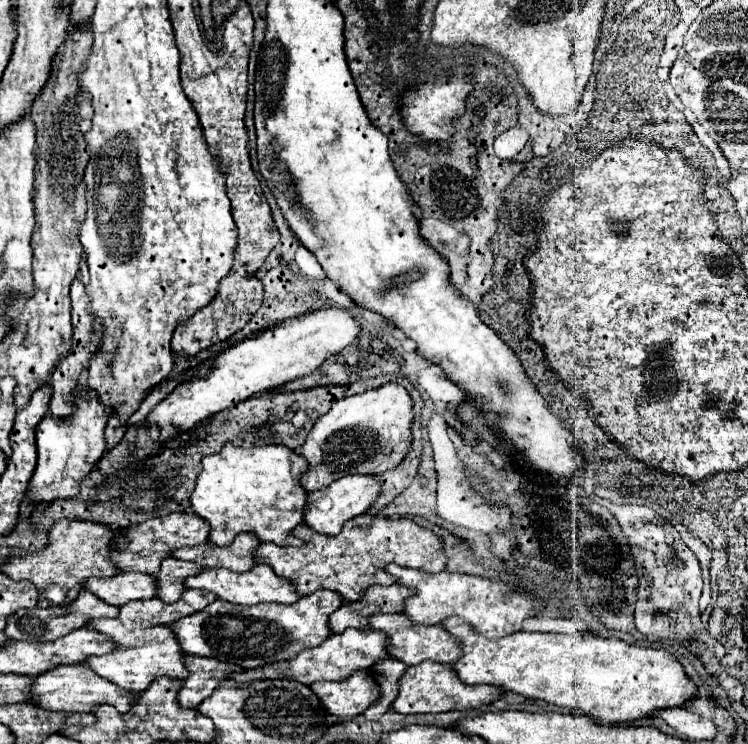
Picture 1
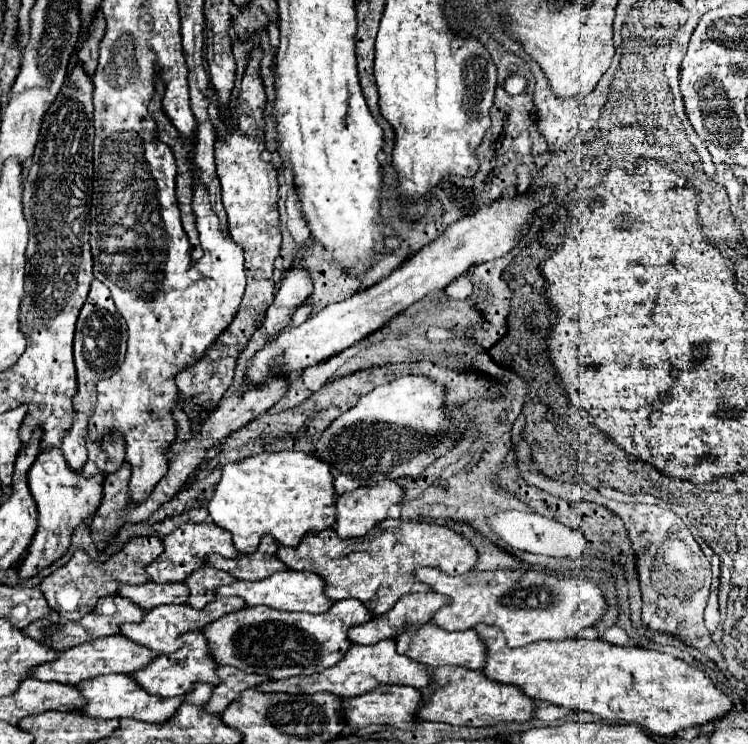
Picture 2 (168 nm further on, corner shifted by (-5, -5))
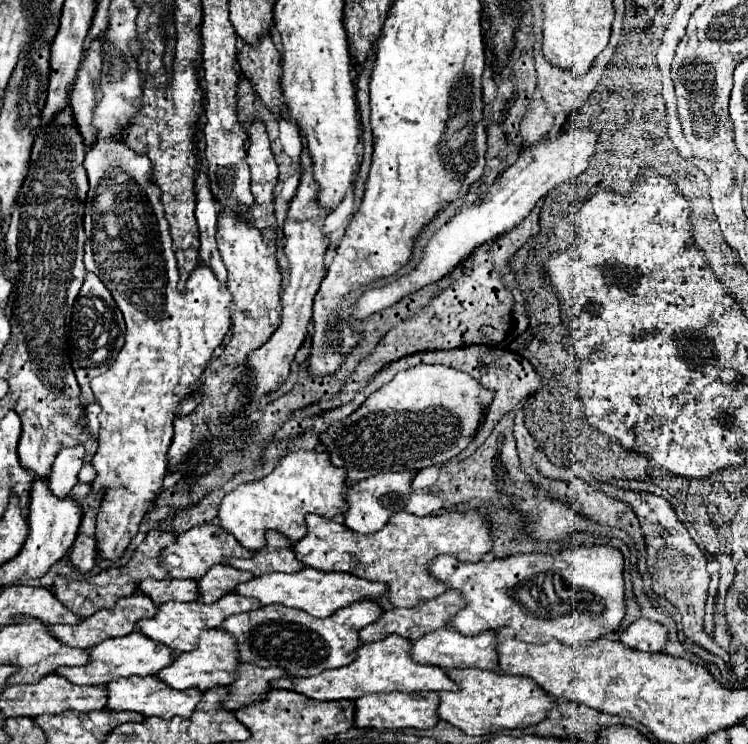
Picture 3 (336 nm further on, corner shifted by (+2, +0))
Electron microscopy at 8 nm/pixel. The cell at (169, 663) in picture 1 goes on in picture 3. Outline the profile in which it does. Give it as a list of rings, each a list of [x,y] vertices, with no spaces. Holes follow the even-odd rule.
[[[206,630],[206,640],[200,642],[198,648],[192,652],[176,654],[174,662],[162,668],[156,676],[170,688],[198,688],[204,692],[212,686],[228,686],[230,680],[234,680],[234,668],[238,668],[238,650],[234,648],[234,636],[224,630]]]

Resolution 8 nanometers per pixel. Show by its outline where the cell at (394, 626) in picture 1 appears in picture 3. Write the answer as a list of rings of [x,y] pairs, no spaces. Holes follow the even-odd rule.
[[[444,626],[434,632],[424,634],[422,638],[412,642],[410,658],[420,664],[440,666],[440,668],[482,668],[482,670],[494,670],[498,672],[498,654],[496,654],[496,640],[494,632],[486,630],[476,636],[462,636],[460,632]]]

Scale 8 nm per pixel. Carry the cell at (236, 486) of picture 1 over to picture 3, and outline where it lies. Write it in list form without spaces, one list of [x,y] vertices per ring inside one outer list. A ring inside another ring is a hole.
[[[290,452],[278,458],[274,470],[252,482],[244,482],[232,492],[228,492],[218,510],[220,526],[230,532],[244,548],[260,550],[264,542],[266,530],[282,532],[288,540],[296,542],[306,534],[306,514],[318,514],[324,518],[334,518],[346,512],[344,502],[346,486],[344,486],[344,472],[330,464],[326,452]]]

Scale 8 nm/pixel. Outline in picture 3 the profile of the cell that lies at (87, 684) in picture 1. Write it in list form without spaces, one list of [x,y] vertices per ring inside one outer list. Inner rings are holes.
[[[128,676],[128,678],[118,678],[108,684],[104,684],[108,692],[108,710],[132,710],[142,716],[158,716],[164,720],[170,720],[174,716],[188,718],[196,704],[202,698],[202,692],[188,688],[188,690],[172,690],[166,688],[166,684],[160,684],[160,680],[154,680],[154,676]]]

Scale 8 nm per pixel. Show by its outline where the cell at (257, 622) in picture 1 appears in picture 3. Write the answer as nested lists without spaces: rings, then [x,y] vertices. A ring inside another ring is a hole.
[[[358,600],[328,618],[314,618],[298,608],[270,604],[226,618],[222,630],[236,638],[240,662],[254,666],[282,666],[288,676],[316,676],[328,668],[350,664],[354,660],[354,650],[360,646],[358,630],[372,624],[380,614],[382,610],[372,600]]]

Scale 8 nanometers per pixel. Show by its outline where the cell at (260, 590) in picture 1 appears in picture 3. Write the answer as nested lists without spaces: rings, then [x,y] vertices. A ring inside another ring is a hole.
[[[302,568],[292,574],[282,574],[282,572],[270,572],[256,576],[248,582],[242,582],[236,586],[238,594],[242,596],[252,596],[260,604],[284,604],[284,606],[294,606],[300,608],[316,618],[326,618],[334,614],[338,608],[352,604],[356,600],[372,600],[378,596],[386,594],[386,586],[378,582],[368,582],[352,574],[342,574],[342,572],[322,572],[316,568]]]

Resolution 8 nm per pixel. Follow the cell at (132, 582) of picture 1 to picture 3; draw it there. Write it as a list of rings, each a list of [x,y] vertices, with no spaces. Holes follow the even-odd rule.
[[[146,578],[140,582],[138,590],[142,594],[146,594],[156,606],[176,600],[176,602],[194,602],[198,598],[198,588],[194,580],[172,580],[172,578],[164,578],[164,580],[154,580],[154,578]]]

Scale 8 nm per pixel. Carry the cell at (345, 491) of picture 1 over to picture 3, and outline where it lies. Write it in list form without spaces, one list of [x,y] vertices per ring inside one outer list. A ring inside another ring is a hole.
[[[402,470],[402,472],[376,474],[372,478],[352,484],[346,492],[348,510],[344,512],[344,526],[360,534],[372,534],[372,532],[382,530],[392,514],[404,510],[408,494],[410,494],[410,482],[412,482],[412,474]]]

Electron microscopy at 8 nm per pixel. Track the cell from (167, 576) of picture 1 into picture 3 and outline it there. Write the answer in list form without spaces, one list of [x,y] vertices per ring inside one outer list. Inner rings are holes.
[[[216,564],[198,580],[198,602],[212,604],[220,596],[232,592],[236,584],[250,578],[254,578],[250,572],[240,572],[228,564]]]

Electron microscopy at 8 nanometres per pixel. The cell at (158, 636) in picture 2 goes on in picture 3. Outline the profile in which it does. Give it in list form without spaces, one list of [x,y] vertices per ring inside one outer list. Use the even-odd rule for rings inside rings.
[[[226,594],[222,596],[218,602],[214,604],[200,604],[200,602],[168,602],[168,604],[162,604],[158,606],[156,614],[152,618],[142,618],[136,622],[136,630],[146,634],[148,638],[168,646],[170,650],[174,652],[184,652],[184,650],[190,650],[192,648],[192,642],[196,640],[198,636],[198,630],[204,630],[204,628],[218,628],[222,624],[224,618],[232,616],[232,614],[238,614],[238,612],[248,612],[248,610],[254,610],[254,608],[260,608],[260,602],[254,600],[254,598],[246,598],[246,596],[240,596],[240,594]]]

